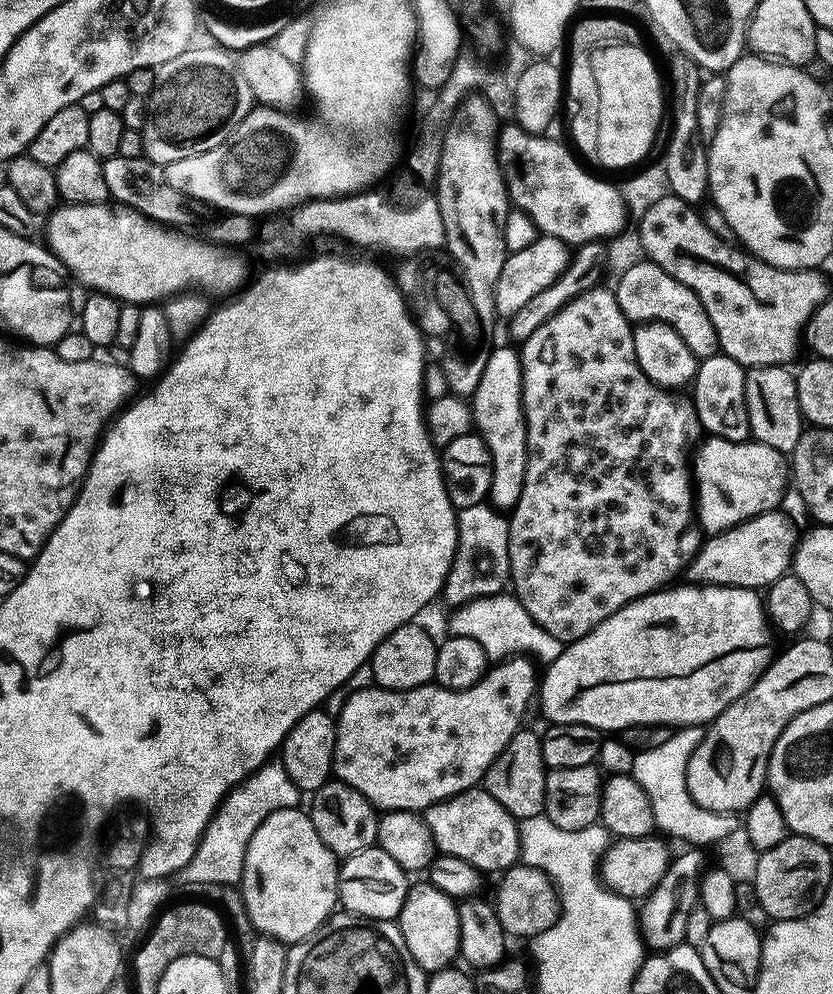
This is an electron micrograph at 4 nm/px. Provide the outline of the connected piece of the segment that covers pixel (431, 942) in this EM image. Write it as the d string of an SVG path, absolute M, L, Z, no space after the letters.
M413 883L409 887L398 923L402 930L402 938L406 938L406 946L414 962L418 962L418 966L426 974L431 974L449 967L459 957L460 923L456 913L457 901L447 896L435 883L423 883Z

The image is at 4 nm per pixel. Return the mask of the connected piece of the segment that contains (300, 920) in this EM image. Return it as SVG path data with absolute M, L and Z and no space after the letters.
M299 807L278 810L267 816L258 830L254 830L254 838L250 838L244 859L244 876L238 885L250 914L250 922L257 933L273 936L288 946L317 932L324 921L333 915L340 887L338 857L326 846L326 842L322 842L322 838L318 838L311 815L307 811L300 811Z

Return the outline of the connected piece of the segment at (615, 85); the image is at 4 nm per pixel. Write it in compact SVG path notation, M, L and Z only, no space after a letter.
M606 44L592 54L594 82L598 82L598 146L595 159L608 168L628 168L652 148L664 116L660 72L640 44Z

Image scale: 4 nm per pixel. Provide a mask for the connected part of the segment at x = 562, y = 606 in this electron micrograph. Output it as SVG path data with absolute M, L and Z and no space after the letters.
M593 286L588 291L583 292L581 296L576 296L567 304L562 306L562 310L558 310L558 314L554 314L546 322L542 322L542 326L538 326L538 330L534 330L534 334L530 334L530 338L523 341L522 347L519 349L520 366L524 369L524 425L528 431L528 461L526 462L526 478L522 486L522 494L518 498L516 507L511 509L510 519L508 521L508 557L510 558L510 584L514 589L516 599L522 602L524 609L530 614L530 618L534 618L534 622L538 626L542 626L542 630L546 630L546 634L554 634L554 638L558 638L561 645L567 646L576 640L581 640L586 634L590 634L590 630L594 630L606 618L610 618L610 614L614 614L618 610L622 610L630 602L634 602L643 596L649 596L651 592L658 592L661 588L671 585L676 575L683 573L688 565L695 559L696 553L699 552L702 545L702 528L698 523L698 512L694 507L694 476L690 471L690 456L688 460L688 451L692 448L692 443L696 440L696 435L701 435L702 427L696 416L696 405L692 403L687 395L673 395L667 388L663 388L651 380L648 375L640 368L634 354L634 338L632 337L633 325L626 318L624 309L620 306L620 299L617 298L615 291L611 287L600 288L601 286Z

